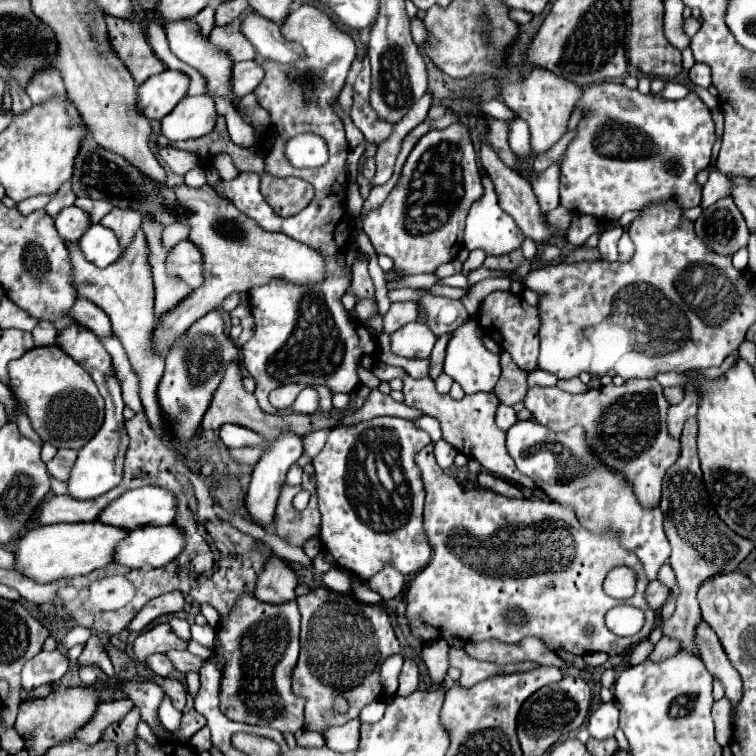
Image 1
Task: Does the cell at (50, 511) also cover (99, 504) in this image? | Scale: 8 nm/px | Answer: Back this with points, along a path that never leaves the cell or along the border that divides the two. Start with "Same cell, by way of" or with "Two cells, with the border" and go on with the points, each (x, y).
Same cell, by way of (75, 508)

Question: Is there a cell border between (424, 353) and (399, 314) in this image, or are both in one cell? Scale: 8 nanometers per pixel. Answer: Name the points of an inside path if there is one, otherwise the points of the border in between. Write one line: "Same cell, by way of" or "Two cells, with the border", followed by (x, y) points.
Two cells, with the border (391, 345), (390, 335), (394, 333), (394, 331), (401, 329), (402, 327), (404, 327), (404, 325), (407, 325), (408, 323), (418, 320)

